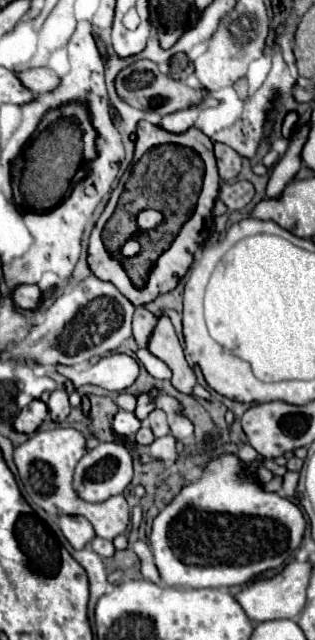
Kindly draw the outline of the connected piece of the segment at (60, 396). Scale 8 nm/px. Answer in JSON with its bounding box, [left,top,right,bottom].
[47,391,71,423]

